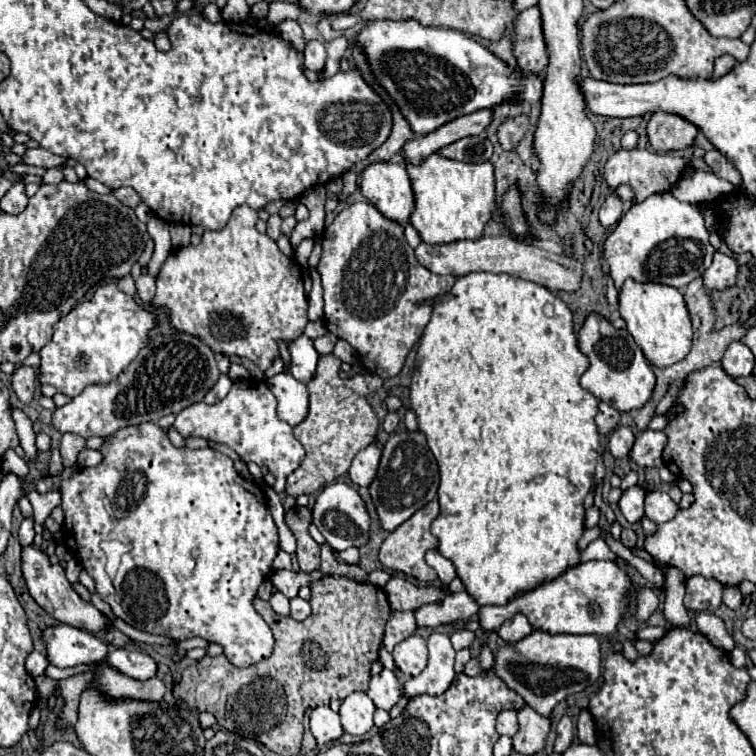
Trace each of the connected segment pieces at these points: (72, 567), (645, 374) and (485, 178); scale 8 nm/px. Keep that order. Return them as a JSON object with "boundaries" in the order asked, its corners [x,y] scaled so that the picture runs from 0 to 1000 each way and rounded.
{"boundaries":[[[[94,739],[89,743],[86,750],[86,759],[89,767],[97,774],[103,769],[103,761],[108,754],[108,749],[101,739]]],[[[782,415],[766,439],[766,460],[782,479],[776,492],[769,497],[769,511],[774,516],[795,532],[811,534],[821,545],[845,542],[858,532],[866,513],[866,495],[829,437],[813,437],[798,418]]],[[[573,201],[552,220],[538,217],[538,230],[549,259],[549,278],[541,296],[546,296],[560,320],[594,323],[612,315],[631,317],[639,310],[639,302],[655,278],[655,235],[649,214],[618,217]]]]}

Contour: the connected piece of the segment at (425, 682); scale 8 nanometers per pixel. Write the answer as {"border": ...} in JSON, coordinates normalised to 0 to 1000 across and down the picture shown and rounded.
{"border":[[[570,839],[567,841],[567,878],[565,884],[552,894],[544,897],[533,915],[538,923],[546,923],[552,918],[570,918],[581,921],[586,918],[597,902],[599,902],[599,876],[602,876],[602,860],[594,849],[594,841],[589,839]]]}

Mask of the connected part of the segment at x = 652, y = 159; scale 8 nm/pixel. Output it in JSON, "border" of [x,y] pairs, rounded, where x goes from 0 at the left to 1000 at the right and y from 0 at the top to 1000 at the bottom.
{"border":[[[837,196],[837,198],[816,198],[800,217],[798,233],[803,238],[803,243],[808,246],[808,251],[813,251],[821,243],[835,246],[837,257],[840,257],[840,267],[851,267],[856,259],[861,257],[872,257],[872,254],[885,254],[896,246],[901,230],[906,222],[911,222],[911,212],[901,209],[901,206],[890,206],[885,201],[880,204],[869,204],[869,201],[858,201],[858,198],[848,198],[848,196]]]}

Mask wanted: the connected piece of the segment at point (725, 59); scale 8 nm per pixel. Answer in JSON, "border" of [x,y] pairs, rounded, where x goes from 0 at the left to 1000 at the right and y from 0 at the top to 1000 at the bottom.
{"border":[[[954,74],[946,82],[946,103],[956,103],[962,95],[967,95],[972,90],[975,79],[970,79],[970,74]]]}

